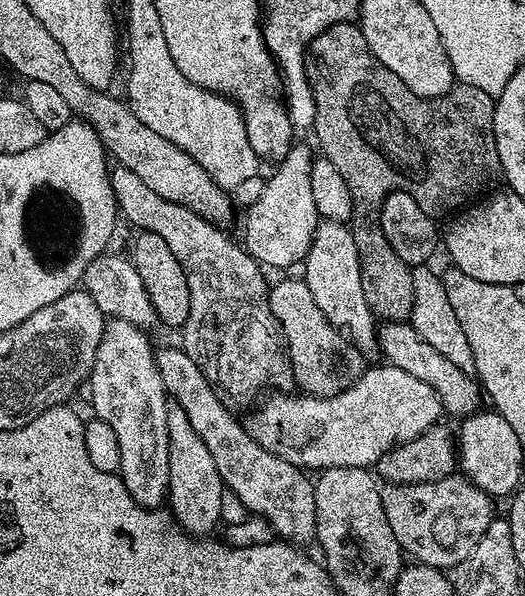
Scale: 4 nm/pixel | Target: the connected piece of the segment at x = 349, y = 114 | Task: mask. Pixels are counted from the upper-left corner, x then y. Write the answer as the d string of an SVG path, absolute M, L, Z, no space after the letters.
M355 22L333 24L308 44L305 76L309 80L315 105L313 135L323 149L320 150L322 157L327 158L337 172L341 172L341 180L345 180L345 188L349 188L349 196L353 196L349 229L353 244L357 244L365 304L369 304L380 323L406 322L413 312L412 267L407 266L405 260L393 252L389 240L385 240L385 232L381 228L381 208L387 197L398 190L421 203L466 203L478 199L491 188L486 186L500 181L497 140L493 132L495 98L481 92L481 88L462 84L452 86L450 92L440 98L422 98L409 92L405 83L394 72L389 72L377 56L373 56Z

